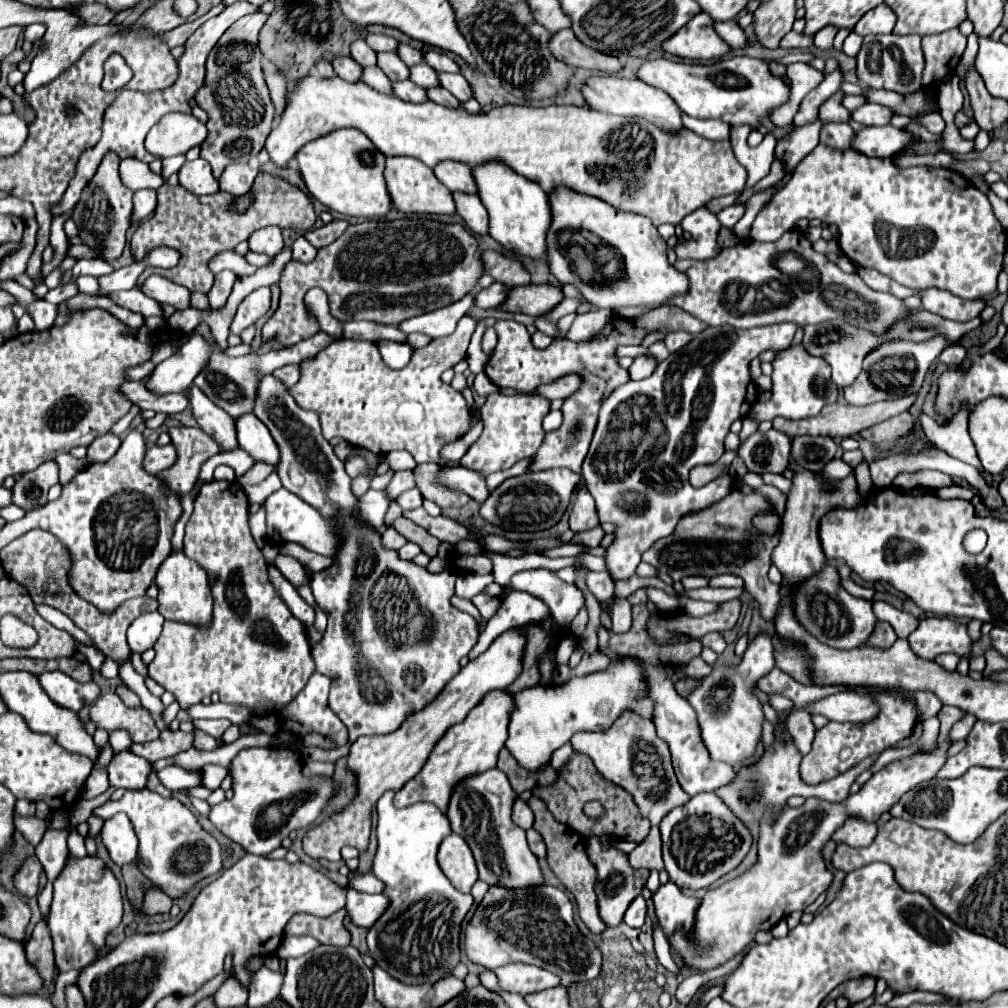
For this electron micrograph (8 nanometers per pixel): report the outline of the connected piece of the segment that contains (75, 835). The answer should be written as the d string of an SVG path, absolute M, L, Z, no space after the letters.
M67 824L65 830L69 832L67 836L67 844L69 844L69 850L73 856L77 858L83 858L87 852L85 852L85 842L83 842L83 836L77 832L77 828L73 824Z

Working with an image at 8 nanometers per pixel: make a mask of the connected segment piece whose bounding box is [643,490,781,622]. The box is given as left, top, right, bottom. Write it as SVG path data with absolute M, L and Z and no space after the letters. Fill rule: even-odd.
M733 490L723 500L699 512L685 514L679 520L673 534L657 540L649 550L643 552L643 560L653 564L659 572L669 574L675 582L693 574L713 578L717 574L733 572L743 578L747 592L759 604L759 612L763 620L775 622L781 608L781 594L779 594L779 586L769 582L767 570L771 566L771 550L779 538L759 536L757 530L751 526L753 514L761 514L769 510L773 510L773 506L767 502L763 494L759 492L743 494L739 490Z

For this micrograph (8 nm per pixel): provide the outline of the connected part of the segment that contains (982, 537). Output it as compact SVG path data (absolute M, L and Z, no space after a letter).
M975 528L975 530L969 530L963 538L963 548L969 552L969 554L977 554L985 548L985 542L987 542L987 534L985 530L981 528Z

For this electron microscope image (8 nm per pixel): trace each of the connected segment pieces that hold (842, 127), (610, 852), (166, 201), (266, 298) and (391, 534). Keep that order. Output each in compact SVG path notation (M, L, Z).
M825 124L821 128L821 144L829 148L839 148L839 150L849 150L855 140L855 132L849 124Z
M597 836L587 838L587 854L593 860L593 864L597 868L597 874L599 874L597 876L597 884L595 884L595 894L597 894L597 904L599 904L599 916L607 924L607 928L615 928L617 924L623 922L623 916L625 916L625 910L629 908L629 904L645 888L649 872L629 868L627 854L623 854L623 852L619 852L615 848L601 846L601 842L599 842Z
M259 174L251 192L255 194L253 206L245 214L235 214L229 212L233 196L229 196L227 192L217 192L213 196L197 196L181 186L173 188L169 184L163 184L157 190L157 210L151 218L139 224L131 240L131 250L135 258L141 258L145 252L149 252L155 246L177 246L177 250L181 252L181 260L171 270L147 268L139 276L137 288L143 286L147 276L159 274L165 276L167 280L175 280L175 284L187 286L191 292L207 292L213 286L213 272L209 270L207 264L215 254L233 250L239 242L247 240L249 234L265 226L279 226L293 230L313 228L317 216L311 200L307 198L305 192L301 192L297 186L289 184L287 180L273 174Z
M269 286L253 290L239 304L235 320L231 324L231 334L241 334L243 328L247 328L247 326L255 324L259 318L263 318L269 308L271 308L271 290L269 290Z
M389 526L385 532L383 532L383 540L385 540L385 546L387 548L401 548L407 544L407 538L403 534L399 534L393 526Z

